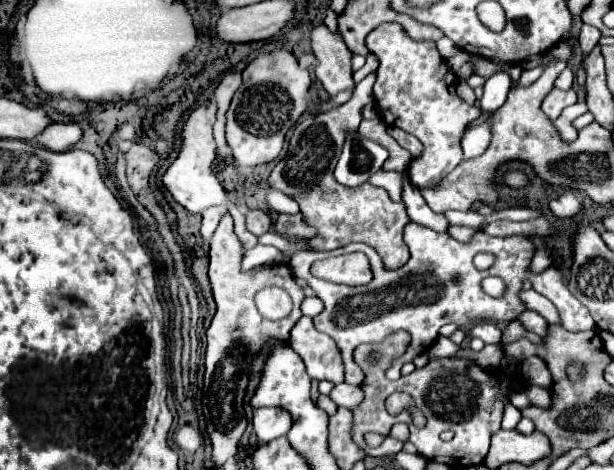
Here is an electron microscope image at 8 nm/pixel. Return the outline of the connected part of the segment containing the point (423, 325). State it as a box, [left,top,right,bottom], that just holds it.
[290,223,596,385]

